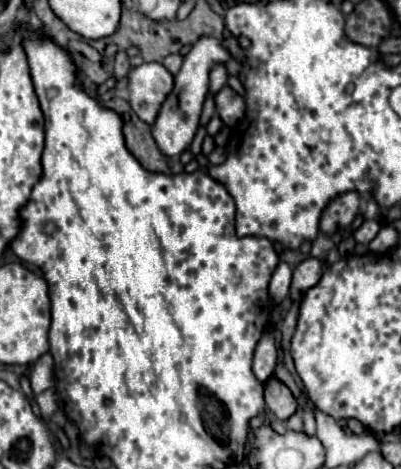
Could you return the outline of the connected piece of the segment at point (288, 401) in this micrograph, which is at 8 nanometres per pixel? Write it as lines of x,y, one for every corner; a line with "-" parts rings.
271,377
265,383
265,403
279,421
287,421
297,411
297,399
277,377

